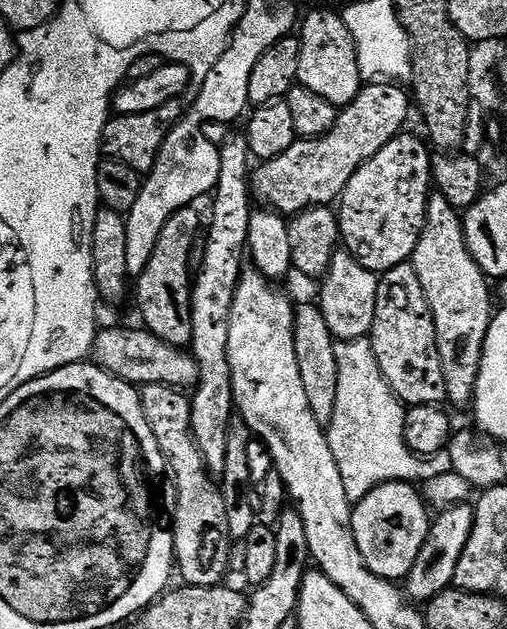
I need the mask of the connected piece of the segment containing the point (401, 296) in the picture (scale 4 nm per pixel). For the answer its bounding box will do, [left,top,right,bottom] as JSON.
[370,261,448,407]

